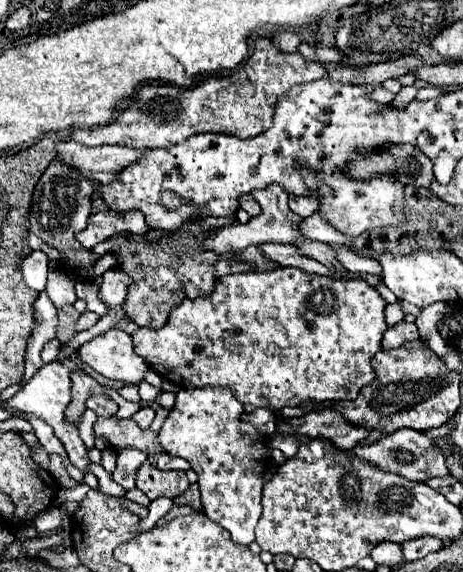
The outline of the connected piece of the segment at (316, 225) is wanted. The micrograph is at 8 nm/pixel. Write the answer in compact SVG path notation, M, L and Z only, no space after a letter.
M313 213L305 219L301 219L299 221L299 233L307 239L321 241L321 243L337 243L337 245L343 245L343 247L351 245L351 237L343 237L341 233L337 233L331 225L327 225L323 221L323 217L319 213Z

